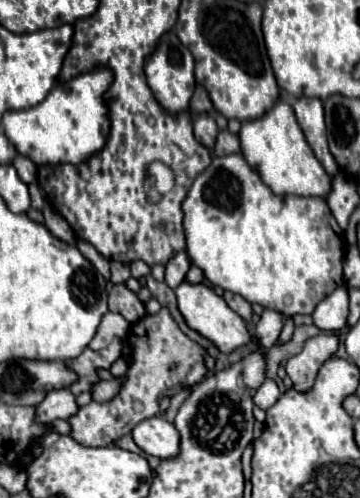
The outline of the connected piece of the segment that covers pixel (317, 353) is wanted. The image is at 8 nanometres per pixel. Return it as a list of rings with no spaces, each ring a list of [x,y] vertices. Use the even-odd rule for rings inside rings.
[[[321,333],[317,337],[307,339],[303,351],[287,361],[287,375],[293,381],[293,387],[299,391],[307,391],[317,377],[319,367],[337,351],[339,339],[333,333]]]

